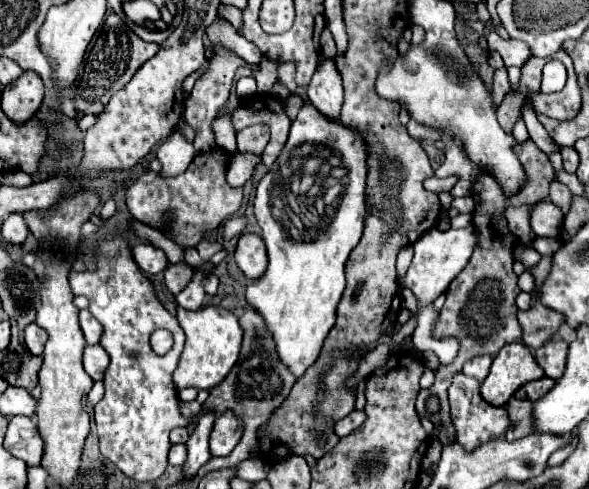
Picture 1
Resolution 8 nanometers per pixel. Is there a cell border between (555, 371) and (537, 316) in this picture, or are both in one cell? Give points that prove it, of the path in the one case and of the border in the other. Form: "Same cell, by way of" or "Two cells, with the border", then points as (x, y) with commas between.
Two cells, with the border (533, 352), (537, 350), (537, 348), (544, 346), (549, 340), (556, 339), (559, 337)

